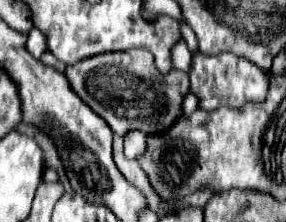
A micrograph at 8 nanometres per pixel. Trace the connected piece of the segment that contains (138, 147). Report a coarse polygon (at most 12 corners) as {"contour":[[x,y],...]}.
{"contour":[[141,132],[125,136],[125,156],[137,160],[145,154],[147,138]]}

